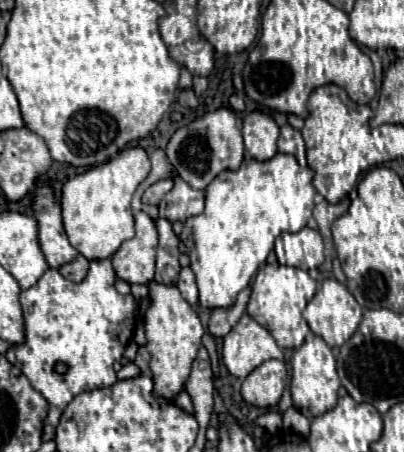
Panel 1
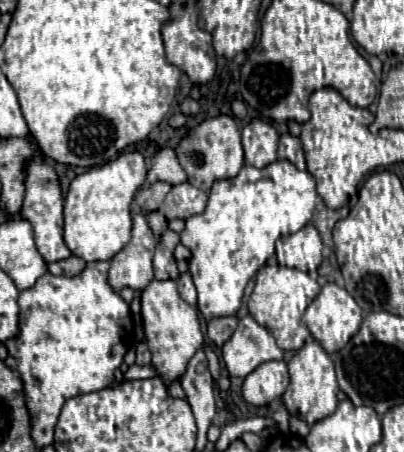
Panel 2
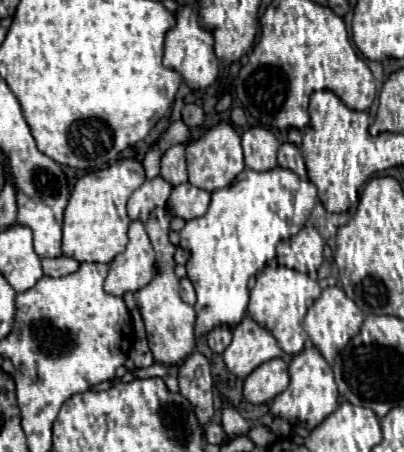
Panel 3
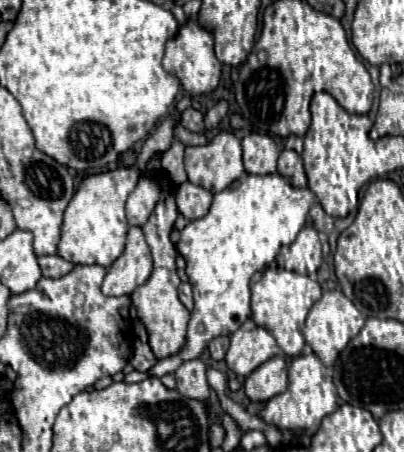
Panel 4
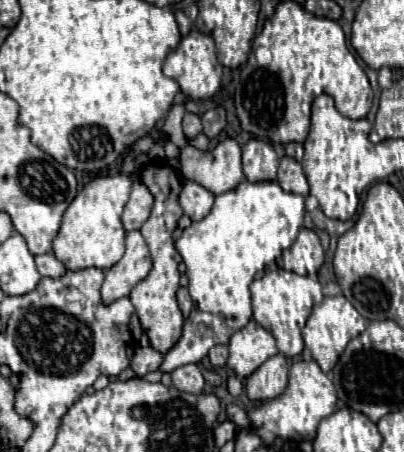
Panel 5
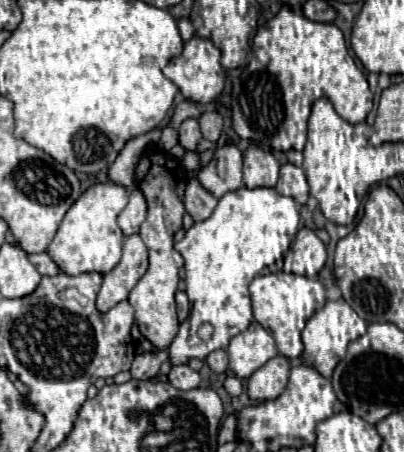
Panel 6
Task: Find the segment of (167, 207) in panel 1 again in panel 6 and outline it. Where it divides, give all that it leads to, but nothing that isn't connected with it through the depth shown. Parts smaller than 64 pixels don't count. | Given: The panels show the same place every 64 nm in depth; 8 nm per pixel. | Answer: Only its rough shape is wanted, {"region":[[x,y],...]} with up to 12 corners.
{"region":[[198,180],[186,184],[184,208],[196,222],[216,208]]}

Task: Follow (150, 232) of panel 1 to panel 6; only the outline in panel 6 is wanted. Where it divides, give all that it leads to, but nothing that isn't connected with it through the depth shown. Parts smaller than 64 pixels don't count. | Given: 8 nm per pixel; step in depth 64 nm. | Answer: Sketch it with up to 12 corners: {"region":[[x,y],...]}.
{"region":[[126,236],[122,260],[104,274],[96,300],[106,312],[148,270],[146,244]]}

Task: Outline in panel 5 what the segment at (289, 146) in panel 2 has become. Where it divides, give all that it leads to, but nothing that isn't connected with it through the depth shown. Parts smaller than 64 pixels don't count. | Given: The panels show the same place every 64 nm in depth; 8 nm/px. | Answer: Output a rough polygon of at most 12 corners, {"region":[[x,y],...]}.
{"region":[[284,156],[278,180],[288,192],[308,196],[308,182],[298,160]]}

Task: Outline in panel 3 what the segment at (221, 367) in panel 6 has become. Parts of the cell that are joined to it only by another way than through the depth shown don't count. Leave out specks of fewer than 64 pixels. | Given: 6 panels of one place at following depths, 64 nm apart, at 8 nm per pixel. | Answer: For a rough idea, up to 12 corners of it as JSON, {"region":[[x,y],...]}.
{"region":[[216,326],[208,332],[208,346],[222,354],[232,340],[230,326]]}

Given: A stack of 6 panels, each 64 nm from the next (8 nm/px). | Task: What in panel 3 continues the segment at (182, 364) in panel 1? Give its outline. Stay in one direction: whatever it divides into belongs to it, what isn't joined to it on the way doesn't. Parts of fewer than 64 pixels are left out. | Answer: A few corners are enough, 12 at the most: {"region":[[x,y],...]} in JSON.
{"region":[[166,208],[146,222],[160,270],[136,292],[154,362],[196,350],[196,312],[178,294]]}

